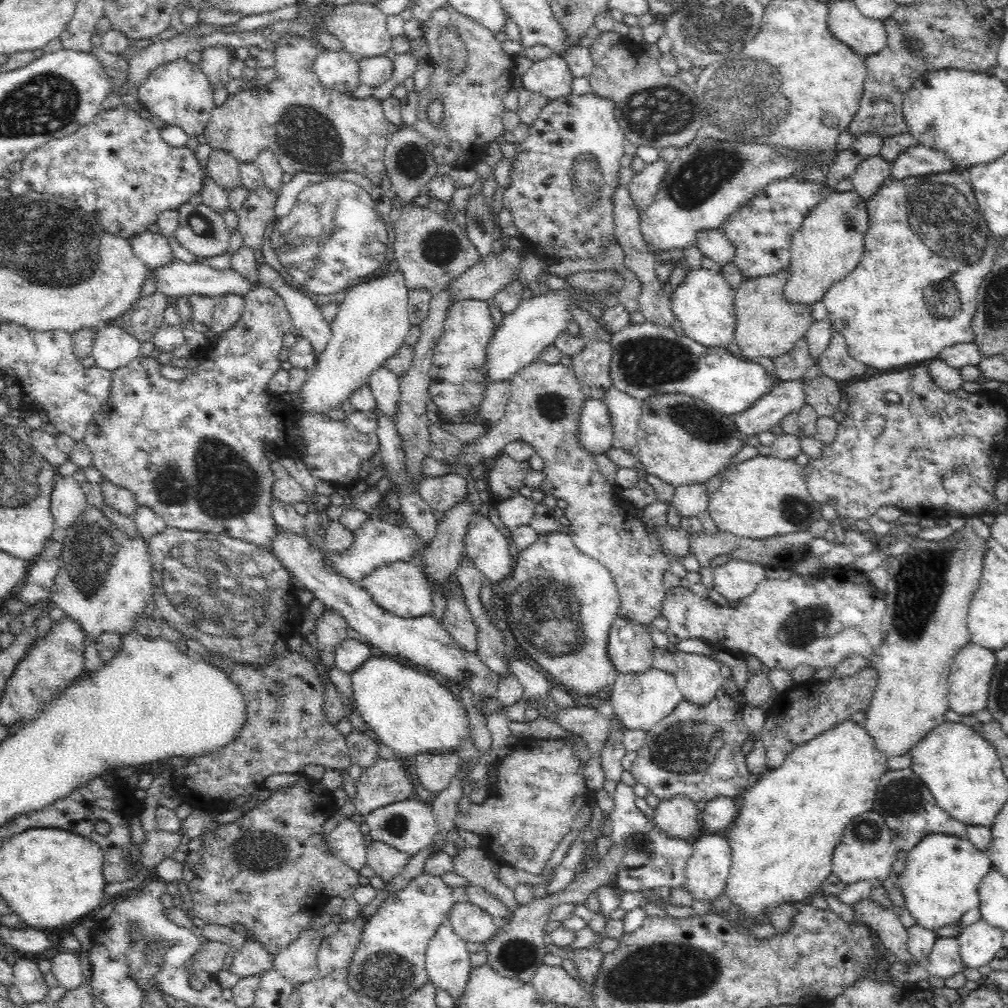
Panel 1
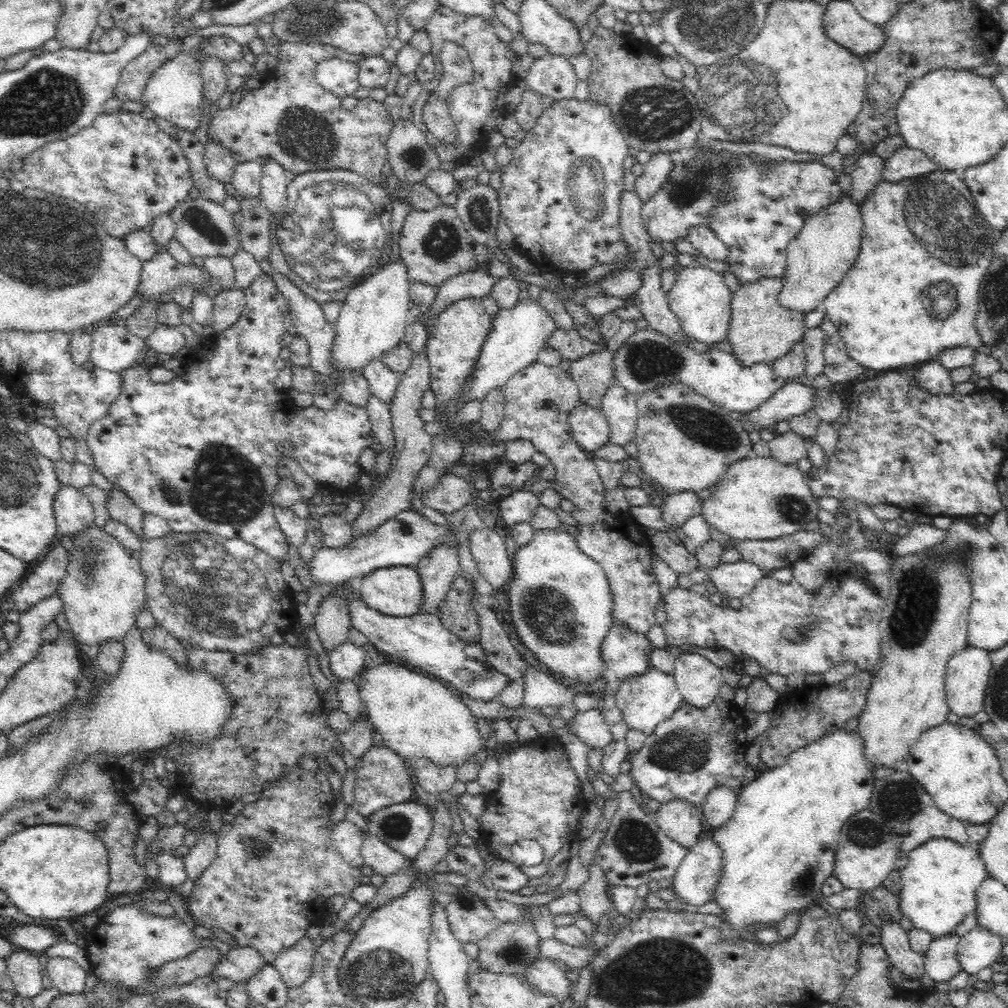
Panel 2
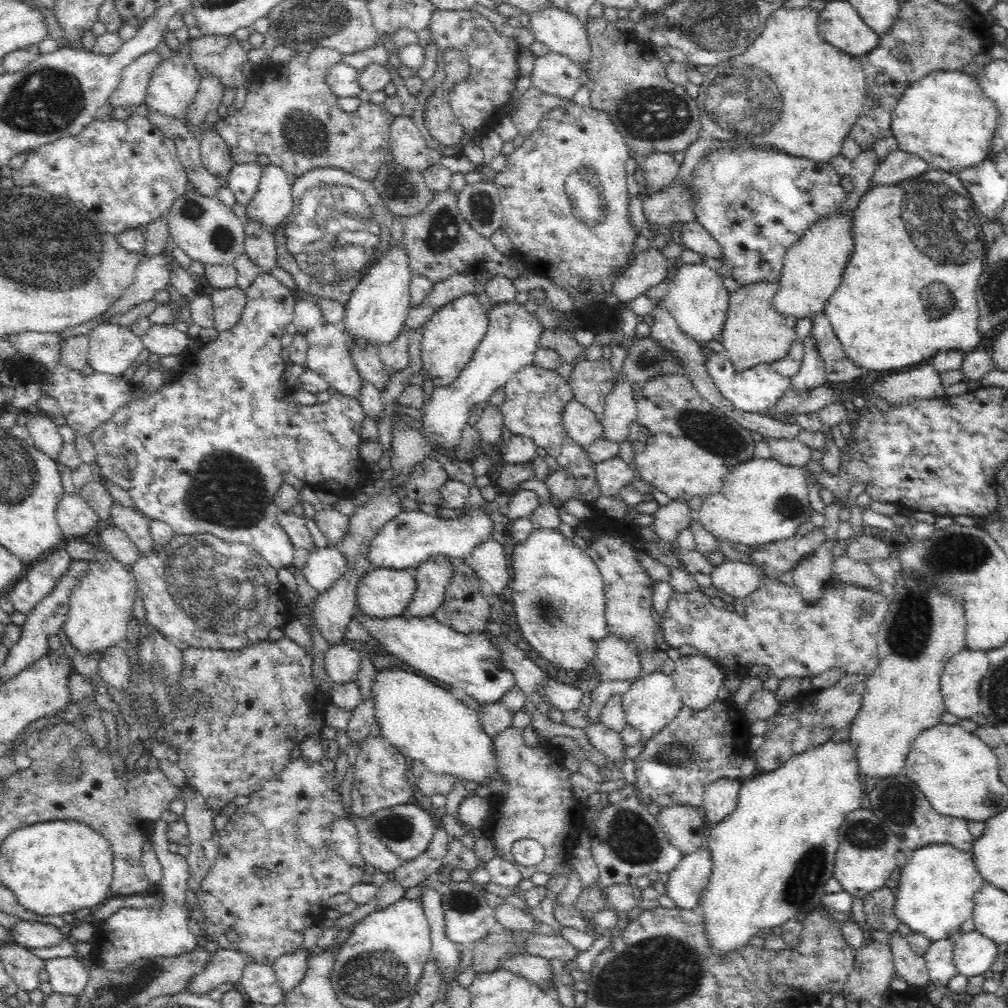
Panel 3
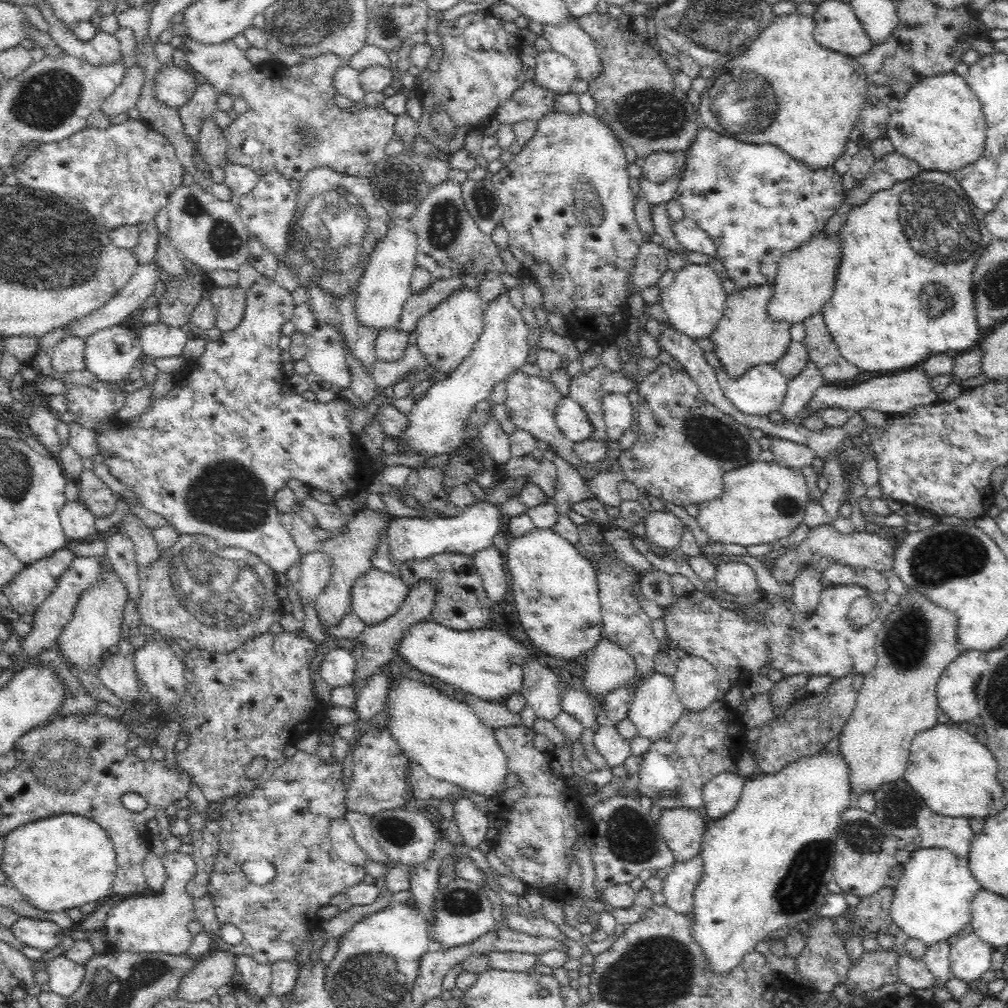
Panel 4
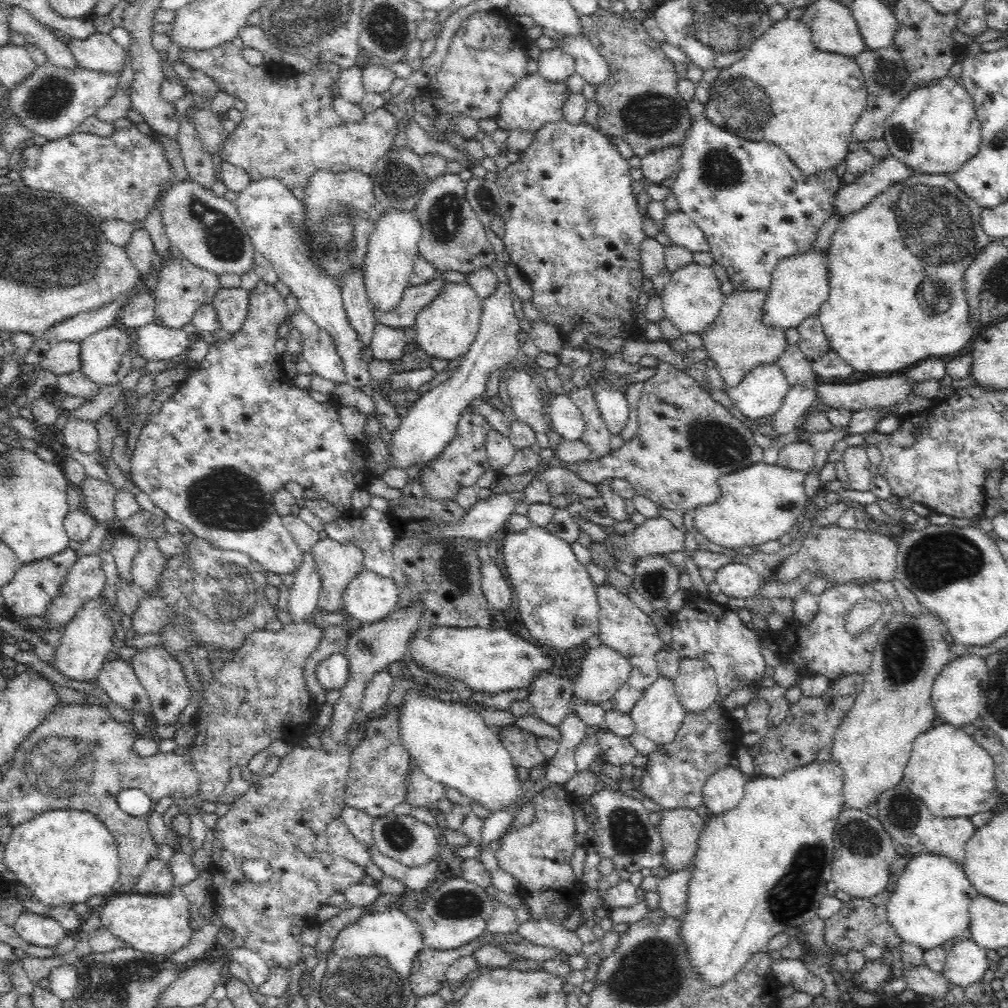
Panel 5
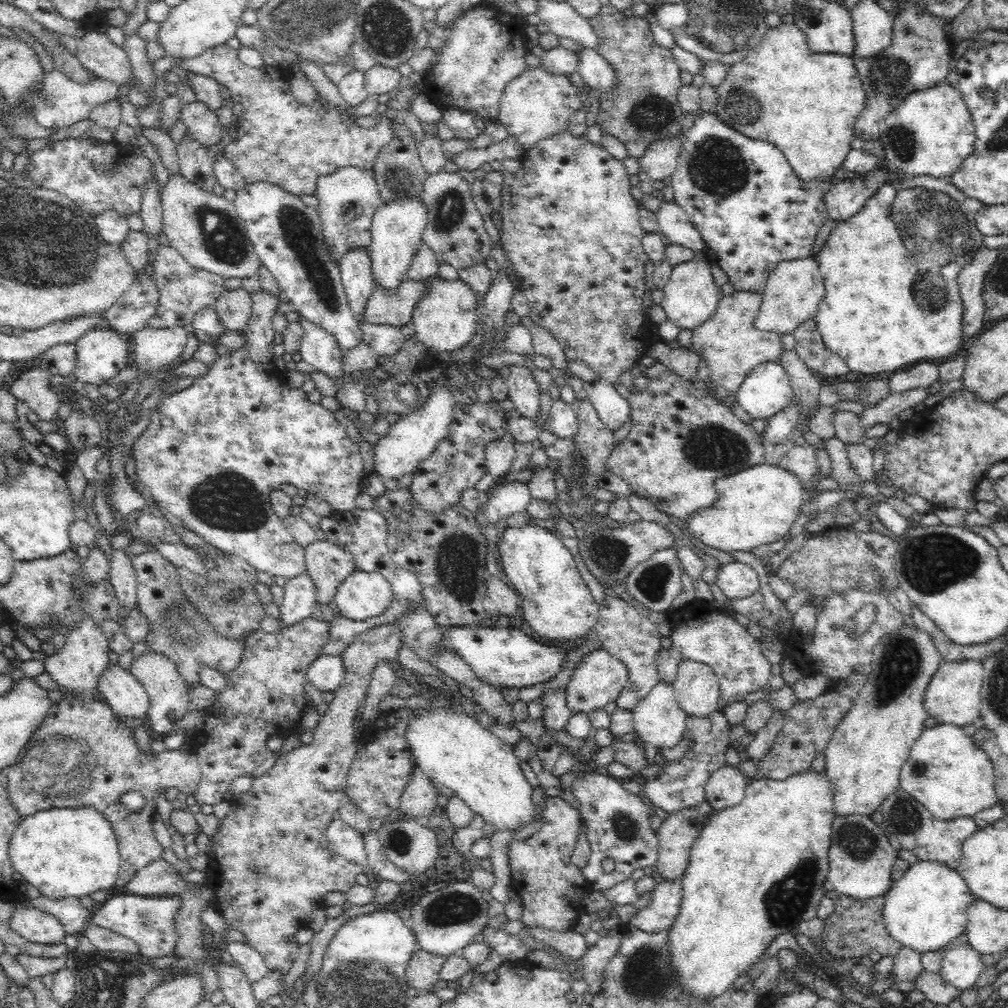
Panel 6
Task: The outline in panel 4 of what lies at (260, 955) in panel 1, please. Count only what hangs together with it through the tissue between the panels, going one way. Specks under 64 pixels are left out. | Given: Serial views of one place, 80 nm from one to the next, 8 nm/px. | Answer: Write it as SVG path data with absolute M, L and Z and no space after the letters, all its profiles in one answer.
M214 948L178 982L178 988L174 990L172 998L185 999L191 1003L208 1001L220 986L229 984L237 974L236 958L231 952Z

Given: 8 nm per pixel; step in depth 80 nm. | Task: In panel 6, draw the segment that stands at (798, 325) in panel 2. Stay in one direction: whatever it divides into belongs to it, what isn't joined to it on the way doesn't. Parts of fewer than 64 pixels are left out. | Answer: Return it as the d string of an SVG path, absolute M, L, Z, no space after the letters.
M734 290L720 297L714 314L691 330L691 344L688 349L696 352L700 361L706 363L706 372L712 381L711 388L722 395L733 397L756 366L762 365L763 362L779 361L783 353L781 335L774 331L759 331L753 325L761 302L761 293Z

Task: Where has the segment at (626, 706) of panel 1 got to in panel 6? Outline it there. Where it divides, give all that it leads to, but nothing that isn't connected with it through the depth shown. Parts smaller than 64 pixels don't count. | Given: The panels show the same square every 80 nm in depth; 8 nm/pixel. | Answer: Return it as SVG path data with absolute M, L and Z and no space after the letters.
M658 681L632 710L634 729L657 749L674 748L686 730L686 718L670 683Z

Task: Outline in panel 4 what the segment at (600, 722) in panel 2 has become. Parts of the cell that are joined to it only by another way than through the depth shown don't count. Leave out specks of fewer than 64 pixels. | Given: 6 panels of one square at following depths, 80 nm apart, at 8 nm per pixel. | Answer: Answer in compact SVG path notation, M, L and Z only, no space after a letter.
M614 724L600 726L600 729L594 733L593 744L604 756L610 768L624 765L624 761L632 756L630 739L620 735Z

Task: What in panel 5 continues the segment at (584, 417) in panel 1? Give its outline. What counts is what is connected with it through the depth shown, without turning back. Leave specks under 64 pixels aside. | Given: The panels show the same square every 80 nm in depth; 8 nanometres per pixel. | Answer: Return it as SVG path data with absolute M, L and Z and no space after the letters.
M555 394L552 398L550 418L554 424L554 430L564 440L578 440L584 432L585 425L581 411L565 394Z

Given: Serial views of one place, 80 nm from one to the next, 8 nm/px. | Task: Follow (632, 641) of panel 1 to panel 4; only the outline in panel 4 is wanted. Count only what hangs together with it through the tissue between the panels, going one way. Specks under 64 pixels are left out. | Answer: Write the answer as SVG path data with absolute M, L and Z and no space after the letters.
M600 639L583 664L584 676L581 690L584 690L584 693L590 698L604 698L613 690L624 687L637 672L637 663L634 662L634 659L621 646L608 641L608 639Z

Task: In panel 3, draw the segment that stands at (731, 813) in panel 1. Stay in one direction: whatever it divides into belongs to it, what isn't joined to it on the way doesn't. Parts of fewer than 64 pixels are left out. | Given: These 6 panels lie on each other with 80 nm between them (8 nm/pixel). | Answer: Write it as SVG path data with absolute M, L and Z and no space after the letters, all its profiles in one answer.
M718 778L704 790L703 803L708 822L718 823L725 820L736 808L739 797L741 782L729 780L729 778Z

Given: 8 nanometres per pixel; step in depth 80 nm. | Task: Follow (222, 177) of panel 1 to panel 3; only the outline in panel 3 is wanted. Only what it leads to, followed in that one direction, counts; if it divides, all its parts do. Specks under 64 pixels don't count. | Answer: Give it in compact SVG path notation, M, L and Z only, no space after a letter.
M213 125L204 126L200 134L199 150L204 166L216 176L227 176L230 168L234 165L226 140L214 129Z

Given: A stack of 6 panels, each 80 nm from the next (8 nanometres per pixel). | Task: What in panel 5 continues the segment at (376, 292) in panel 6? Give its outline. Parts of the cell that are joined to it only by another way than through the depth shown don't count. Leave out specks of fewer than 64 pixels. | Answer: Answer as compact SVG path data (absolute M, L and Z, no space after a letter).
M440 276L424 282L424 284L406 285L400 302L394 306L393 310L383 312L379 308L371 308L372 316L376 324L383 324L395 329L405 329L414 327L418 310L422 310L424 306L430 305L434 298L441 294L442 286L446 282Z

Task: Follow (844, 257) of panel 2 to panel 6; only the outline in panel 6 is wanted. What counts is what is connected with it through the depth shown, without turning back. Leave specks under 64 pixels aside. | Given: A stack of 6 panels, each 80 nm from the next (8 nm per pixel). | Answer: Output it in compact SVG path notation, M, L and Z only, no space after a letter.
M814 256L779 262L766 280L761 293L762 302L753 325L759 331L774 331L779 335L792 334L806 319L816 316L824 292L824 281Z

